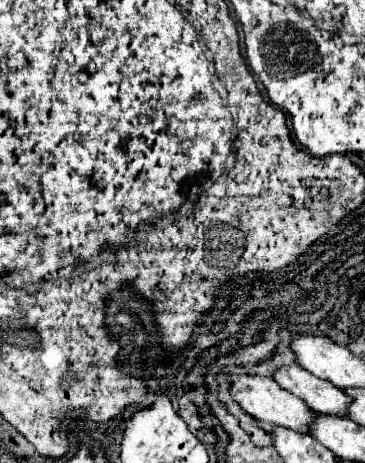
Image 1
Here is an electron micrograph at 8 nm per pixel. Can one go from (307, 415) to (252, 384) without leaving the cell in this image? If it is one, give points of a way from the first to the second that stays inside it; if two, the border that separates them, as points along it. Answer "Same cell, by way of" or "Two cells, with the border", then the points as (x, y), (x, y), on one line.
Same cell, by way of (303, 416)

